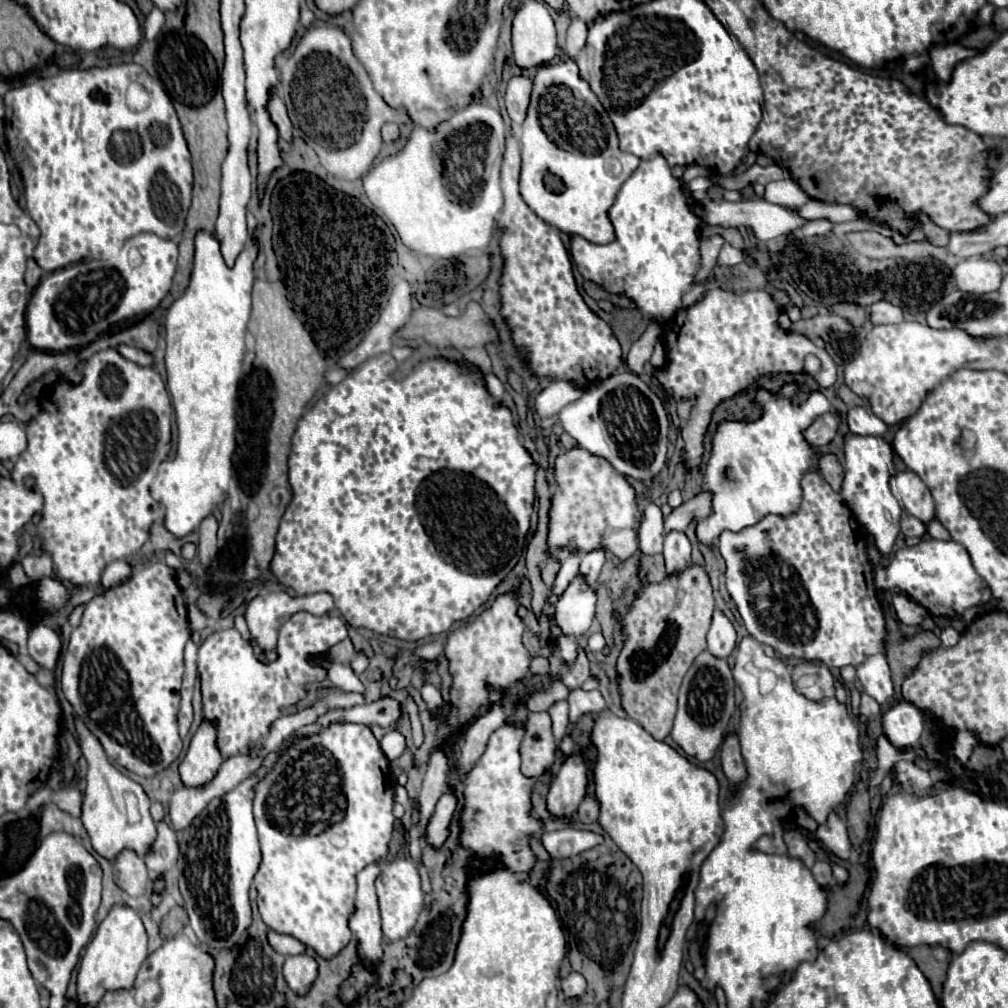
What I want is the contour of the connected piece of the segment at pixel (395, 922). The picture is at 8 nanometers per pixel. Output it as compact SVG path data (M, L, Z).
M381 868L381 876L377 876L375 886L379 896L383 934L393 942L405 938L413 930L413 924L423 910L423 890L417 868Z

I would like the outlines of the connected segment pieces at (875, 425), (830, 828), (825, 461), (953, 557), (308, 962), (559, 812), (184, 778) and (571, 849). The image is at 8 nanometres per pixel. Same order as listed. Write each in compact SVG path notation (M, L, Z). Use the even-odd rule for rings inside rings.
M859 406L847 412L847 422L851 434L857 436L883 436L887 432L887 424L881 418Z
M835 812L829 814L827 822L817 828L815 835L822 846L841 860L849 860L851 844L847 838L847 826L839 820Z
M825 454L819 458L819 470L823 474L823 478L829 482L829 486L839 492L841 490L841 480L843 480L843 466L839 464L839 460L833 454Z
M927 538L915 546L901 548L889 560L883 560L875 568L875 586L881 592L907 592L935 616L961 618L967 608L979 604L983 580L975 572L967 550L959 542Z
M307 954L287 956L283 974L285 974L287 984L297 994L305 994L309 990L309 986L313 984L313 980L317 978L317 962L313 956L307 956Z
M571 754L563 760L547 794L547 810L555 816L573 816L589 784L589 766L583 754Z
M203 722L191 738L189 750L179 764L179 776L183 786L197 788L209 784L217 774L223 758L215 746L215 728L211 722Z
M563 828L557 832L545 832L543 834L543 846L555 860L563 858L573 858L589 848L595 848L601 844L603 836L591 830L581 830L581 828Z

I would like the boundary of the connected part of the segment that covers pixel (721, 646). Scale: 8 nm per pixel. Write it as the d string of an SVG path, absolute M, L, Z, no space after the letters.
M717 608L713 612L713 622L711 622L711 628L707 634L707 650L713 656L727 658L733 652L735 642L737 642L737 634L735 634L731 620Z

